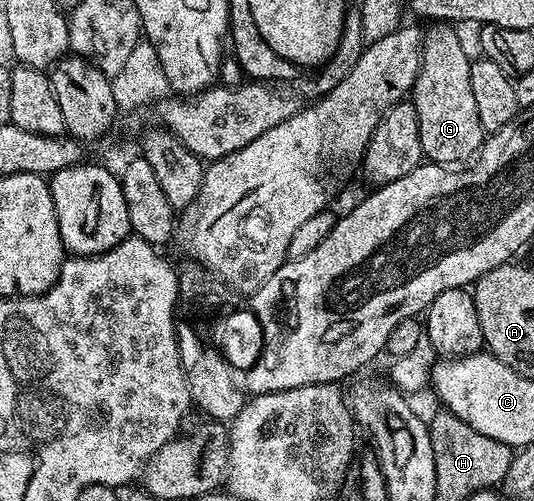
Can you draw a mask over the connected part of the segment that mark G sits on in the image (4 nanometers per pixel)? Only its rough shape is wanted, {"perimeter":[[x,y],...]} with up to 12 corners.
{"perimeter":[[455,27],[424,32],[410,99],[434,164],[460,166],[486,133]]}

